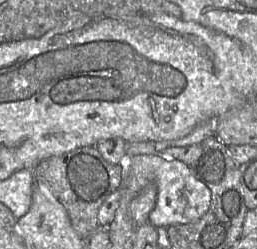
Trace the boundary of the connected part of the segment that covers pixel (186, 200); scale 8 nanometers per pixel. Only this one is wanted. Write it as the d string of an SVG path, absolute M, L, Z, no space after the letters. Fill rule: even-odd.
M155 154L127 158L123 165L123 185L121 186L133 192L139 192L150 183L154 183L157 187L157 199L154 209L149 214L148 222L156 228L197 221L209 209L210 189L192 173L190 166L182 161Z

